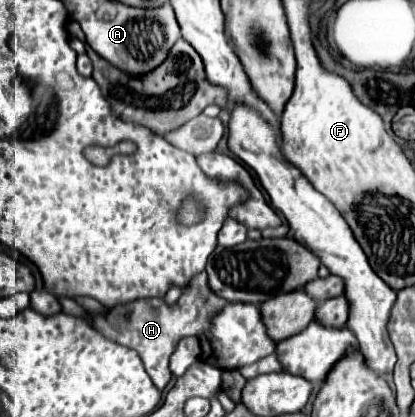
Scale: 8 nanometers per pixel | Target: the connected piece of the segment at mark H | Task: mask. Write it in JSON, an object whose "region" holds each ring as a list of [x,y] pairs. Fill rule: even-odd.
{"region":[[[200,272],[190,280],[190,284],[184,288],[182,296],[178,298],[178,302],[174,306],[168,306],[164,302],[164,298],[142,298],[142,300],[134,300],[128,304],[104,308],[104,312],[98,312],[98,314],[88,312],[88,324],[96,332],[100,332],[104,338],[108,338],[120,346],[136,350],[150,380],[154,382],[154,386],[158,390],[164,390],[172,378],[168,362],[176,350],[176,344],[184,336],[206,334],[210,330],[214,316],[220,314],[222,308],[226,308],[228,304],[230,302],[226,302],[222,296],[218,296],[216,292],[210,290],[208,274]]]}

